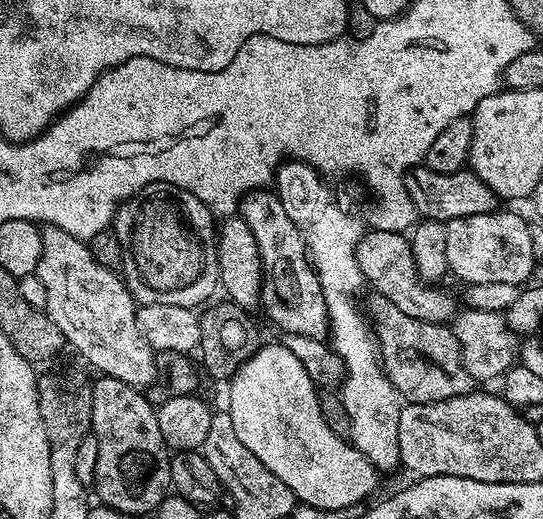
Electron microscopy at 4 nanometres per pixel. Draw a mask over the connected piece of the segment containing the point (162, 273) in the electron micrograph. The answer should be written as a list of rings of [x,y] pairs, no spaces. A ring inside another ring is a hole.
[[[173,184],[149,186],[143,192],[131,196],[117,208],[114,231],[130,249],[130,254],[124,257],[122,279],[137,305],[165,304],[195,309],[196,304],[204,306],[209,303],[208,295],[214,290],[217,291],[220,278],[216,253],[218,228],[214,223],[212,209],[207,204],[203,204],[194,194]]]

